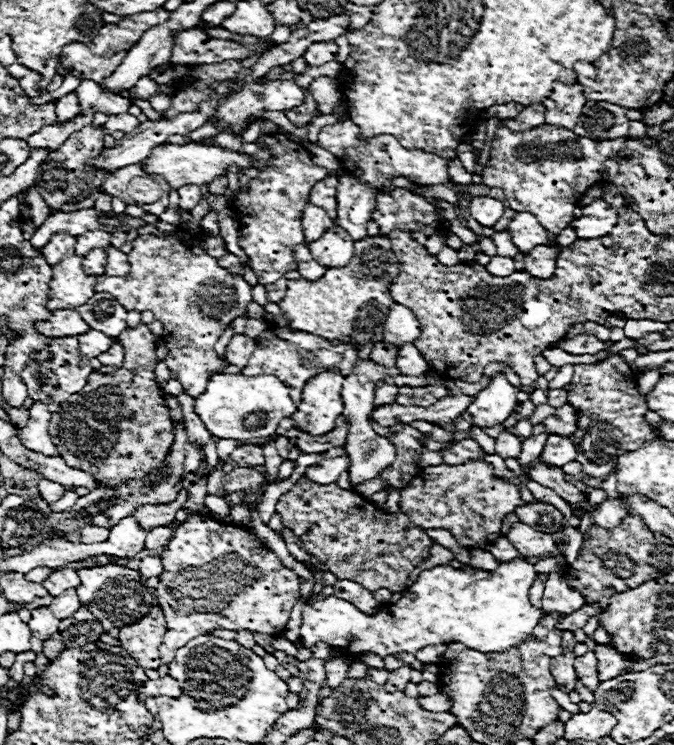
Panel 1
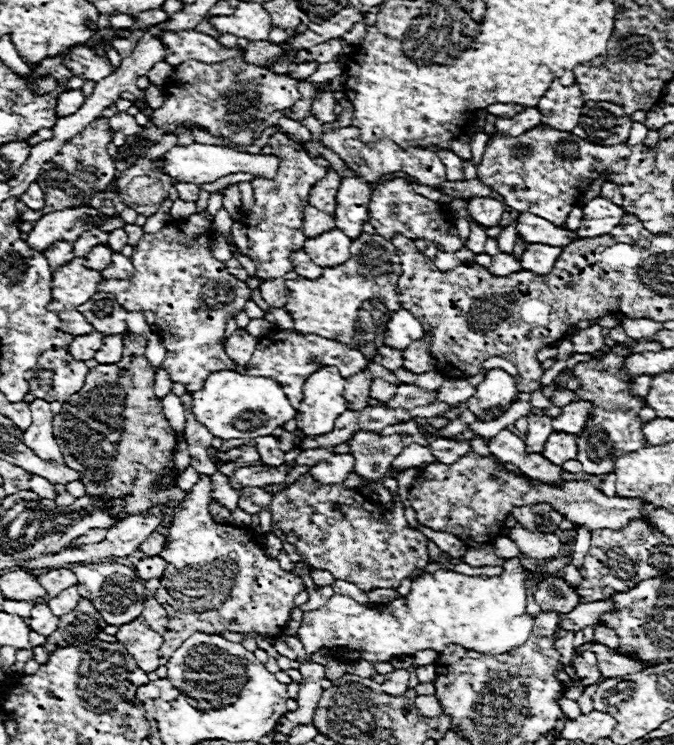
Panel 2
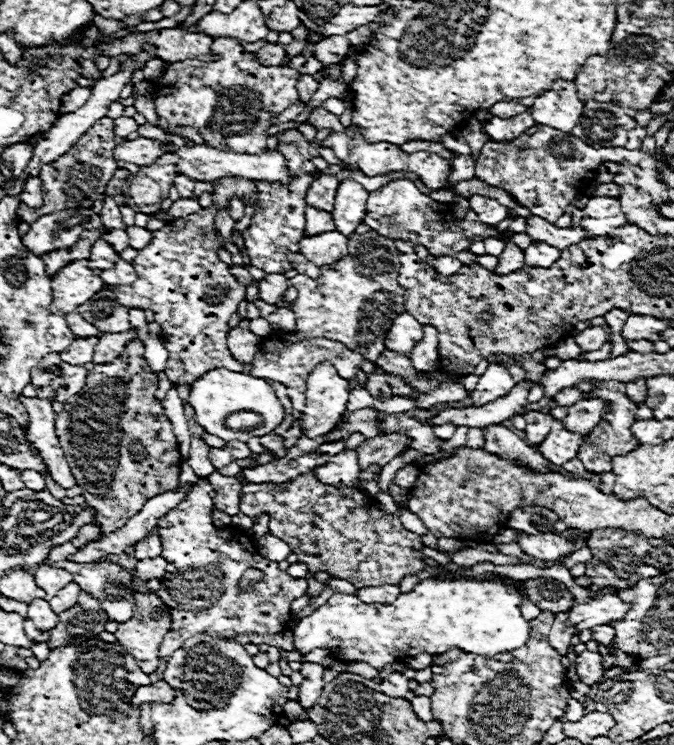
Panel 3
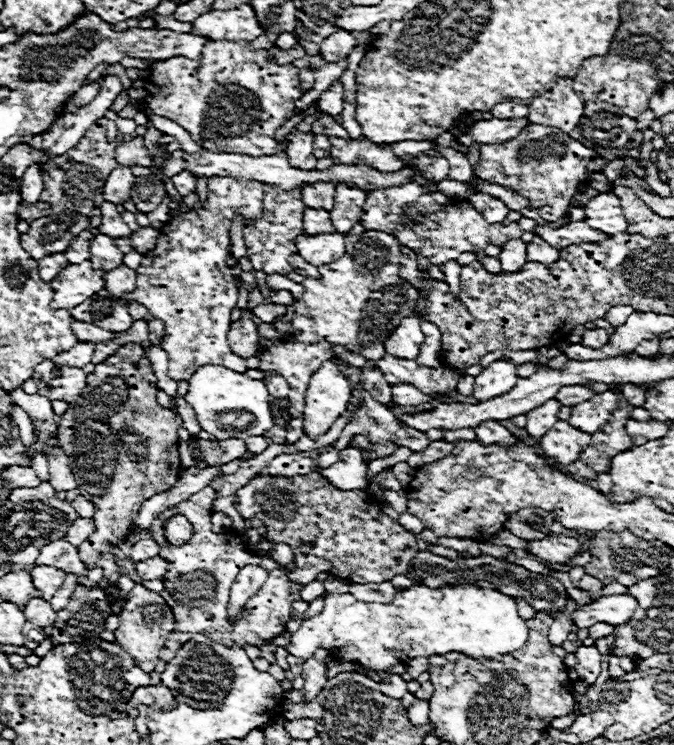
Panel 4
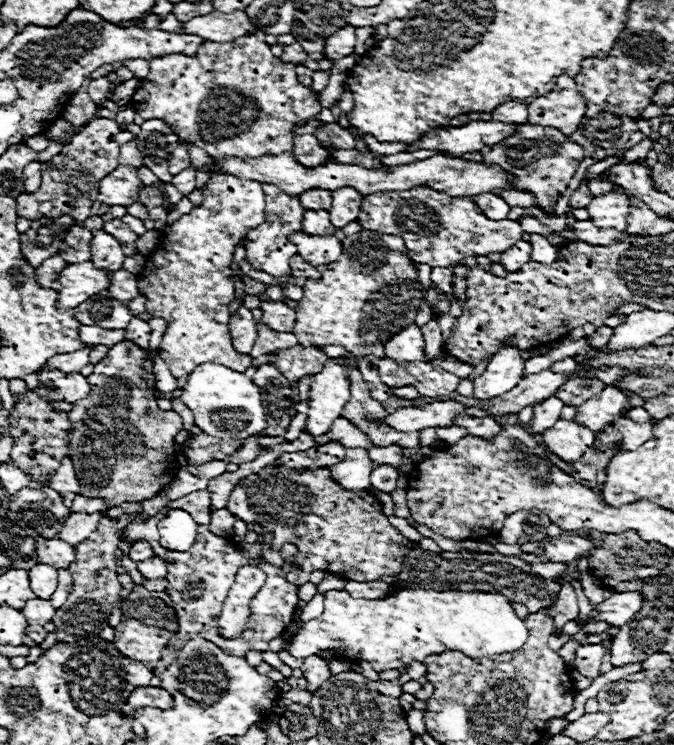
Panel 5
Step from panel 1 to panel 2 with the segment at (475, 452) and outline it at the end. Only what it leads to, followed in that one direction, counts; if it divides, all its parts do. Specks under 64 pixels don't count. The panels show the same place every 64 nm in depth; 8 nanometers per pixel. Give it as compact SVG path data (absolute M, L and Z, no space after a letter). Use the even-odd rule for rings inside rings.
M426 432L422 436L426 438L428 448L436 456L438 462L456 462L462 454L468 454L472 450L468 442L456 442L456 440L448 440L448 438L428 436Z

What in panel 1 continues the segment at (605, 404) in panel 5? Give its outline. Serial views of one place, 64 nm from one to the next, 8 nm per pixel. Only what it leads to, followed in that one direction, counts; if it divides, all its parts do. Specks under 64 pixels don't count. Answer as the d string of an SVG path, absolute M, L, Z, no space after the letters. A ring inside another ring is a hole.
M566 404L556 408L554 416L548 416L544 420L544 426L550 430L550 434L574 434L578 430L578 412L574 406Z

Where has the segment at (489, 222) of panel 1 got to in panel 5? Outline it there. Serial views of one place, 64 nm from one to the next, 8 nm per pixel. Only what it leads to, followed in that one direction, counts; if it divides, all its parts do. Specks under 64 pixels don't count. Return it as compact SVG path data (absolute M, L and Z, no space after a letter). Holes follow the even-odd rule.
M480 194L478 198L474 198L478 202L478 208L486 214L486 218L494 218L494 220L502 220L508 216L510 206L496 194Z

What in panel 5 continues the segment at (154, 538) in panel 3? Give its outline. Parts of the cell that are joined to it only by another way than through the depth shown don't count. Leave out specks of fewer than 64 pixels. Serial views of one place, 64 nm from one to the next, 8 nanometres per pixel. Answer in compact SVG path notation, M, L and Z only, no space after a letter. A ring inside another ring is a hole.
M134 542L134 544L132 544L132 548L130 548L130 558L132 558L134 562L142 562L142 560L146 560L146 558L150 558L150 556L154 556L154 552L152 552L152 548L150 548L148 542Z

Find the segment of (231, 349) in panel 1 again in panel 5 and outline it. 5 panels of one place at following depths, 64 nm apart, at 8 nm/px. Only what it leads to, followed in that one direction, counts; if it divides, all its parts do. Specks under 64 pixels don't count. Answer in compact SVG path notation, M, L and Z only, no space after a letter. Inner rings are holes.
M240 306L238 312L230 316L228 326L230 326L230 334L234 336L234 348L242 350L242 354L250 354L256 340L256 324L252 320L252 312Z

